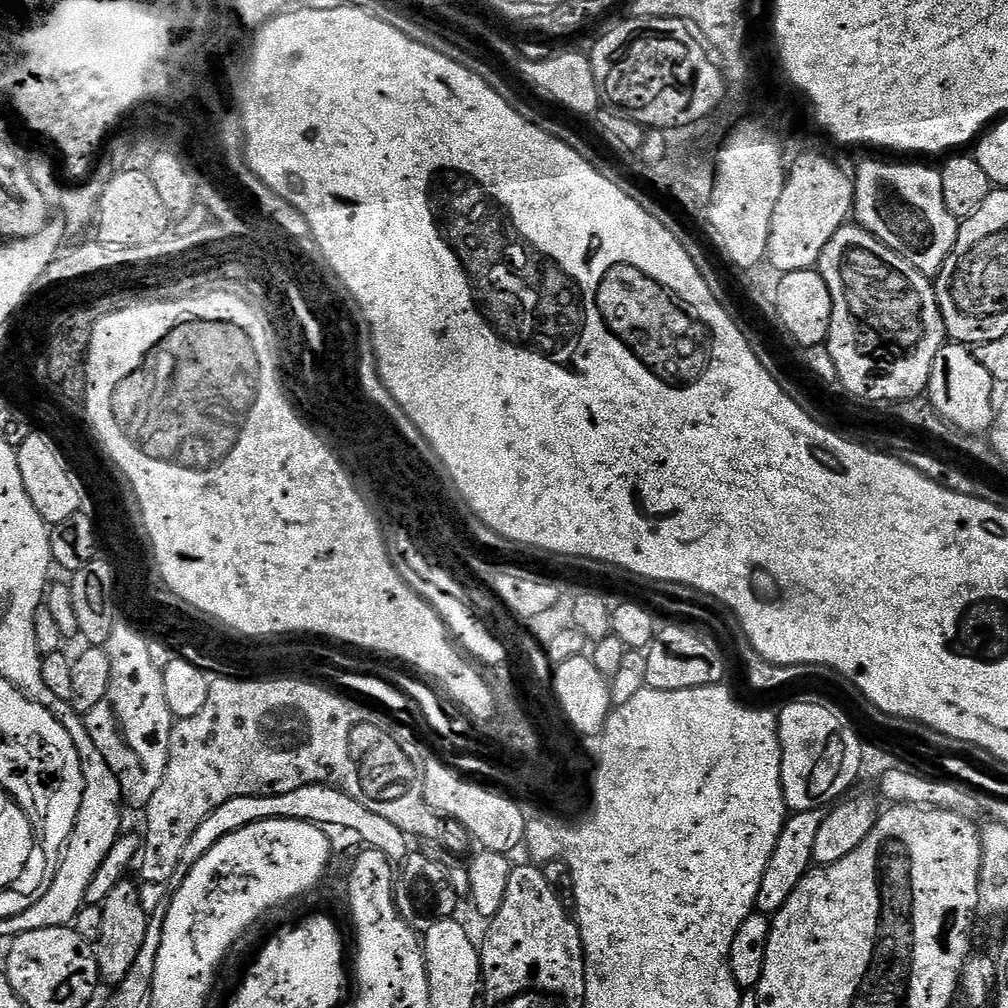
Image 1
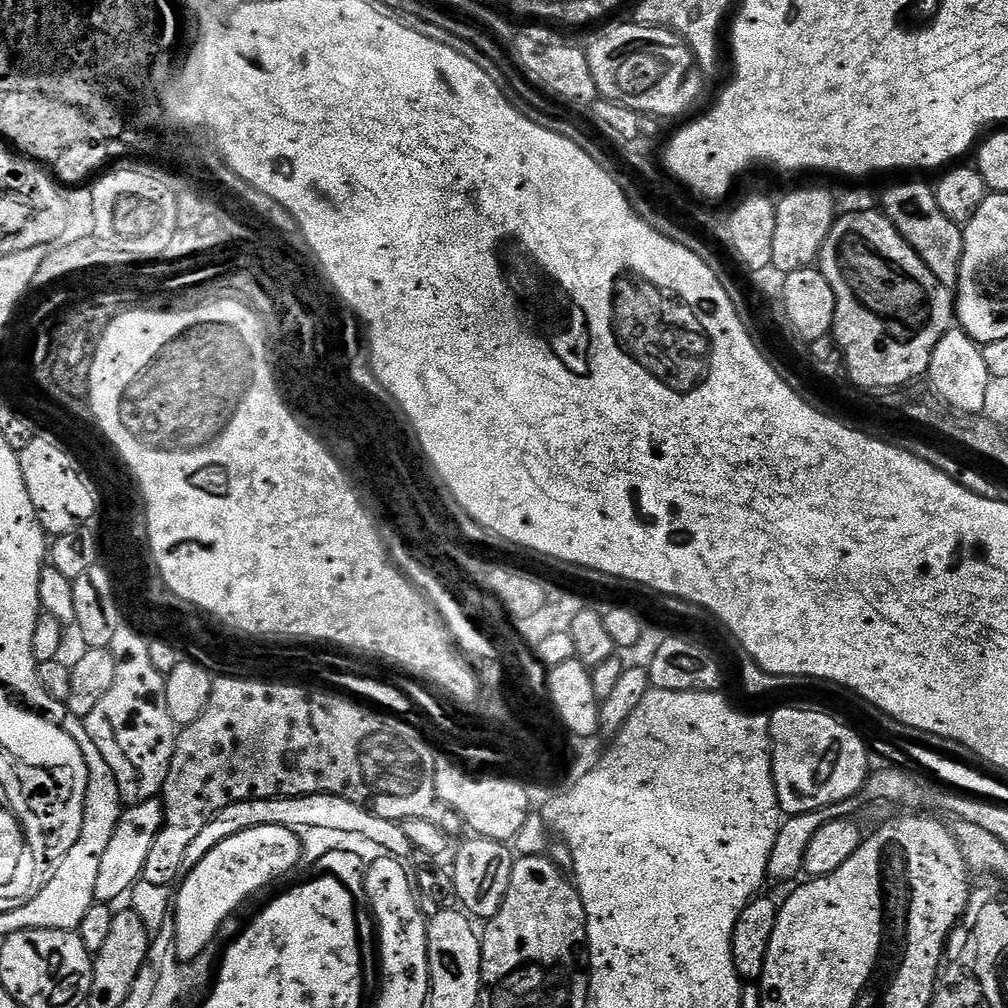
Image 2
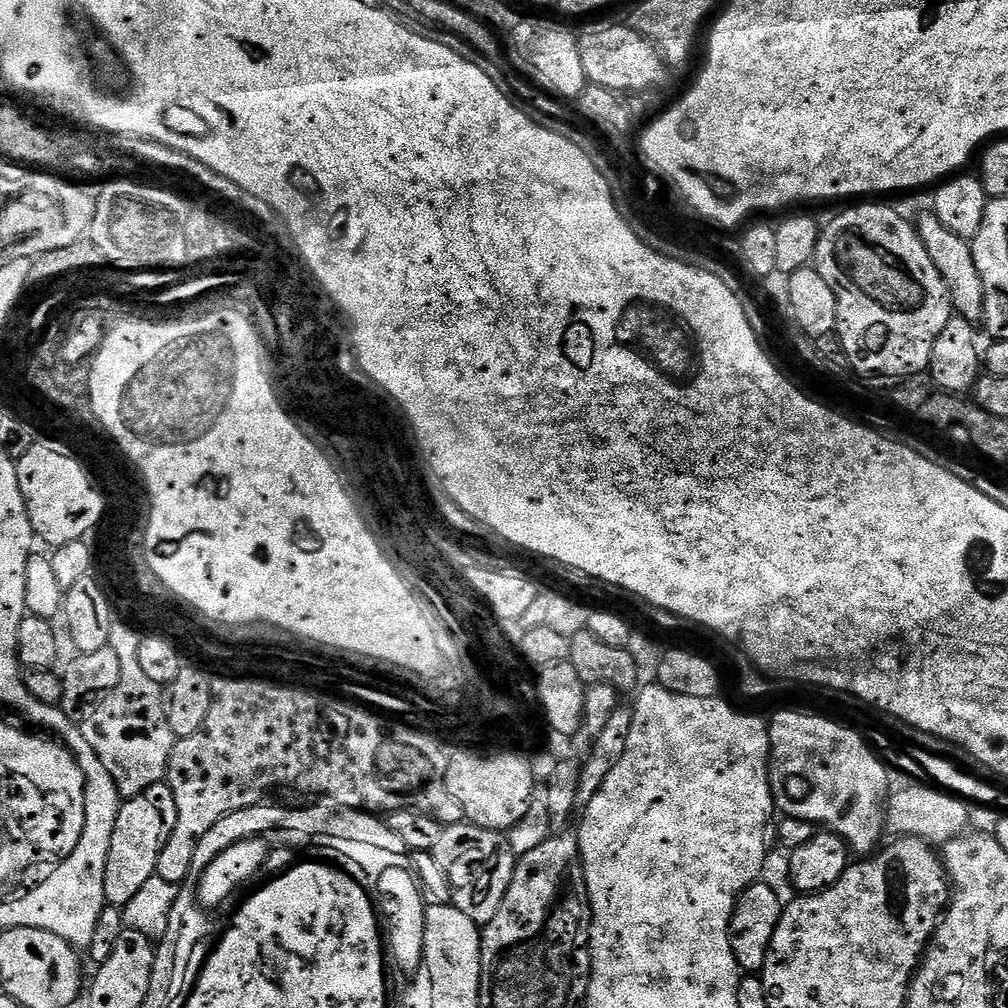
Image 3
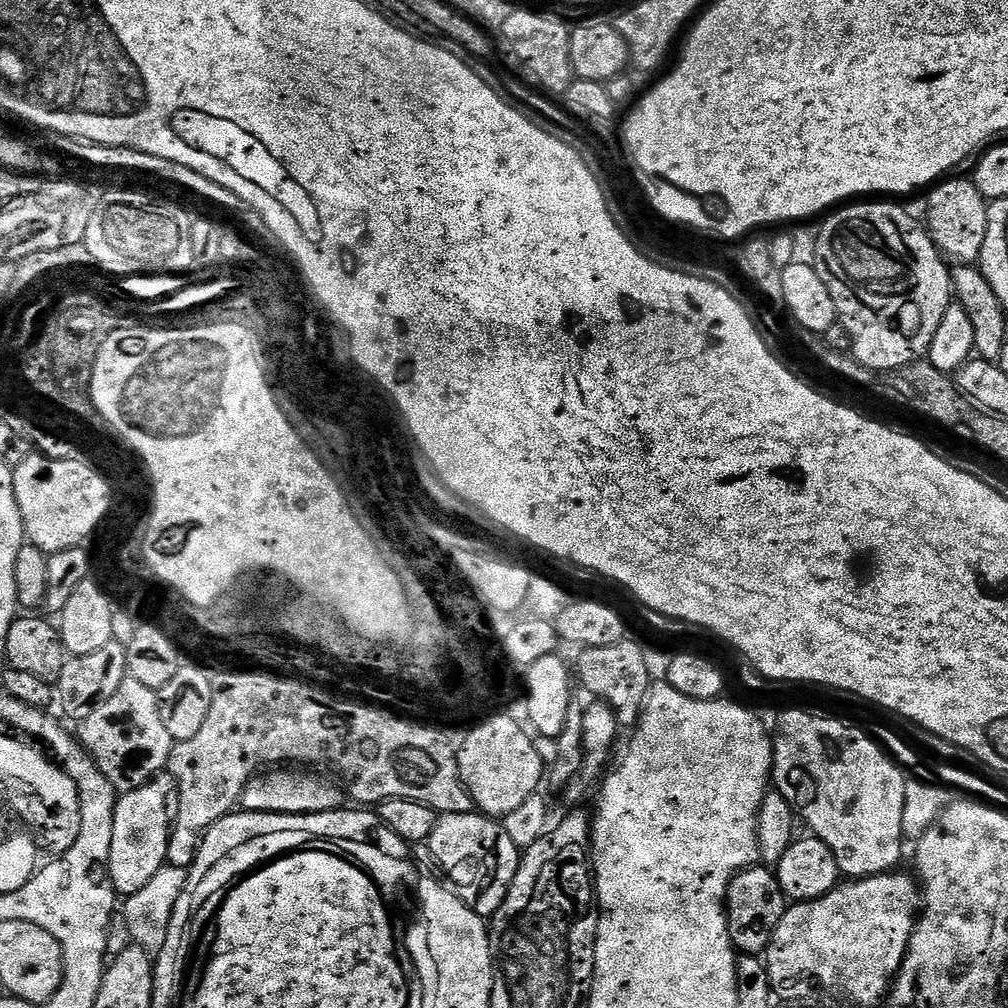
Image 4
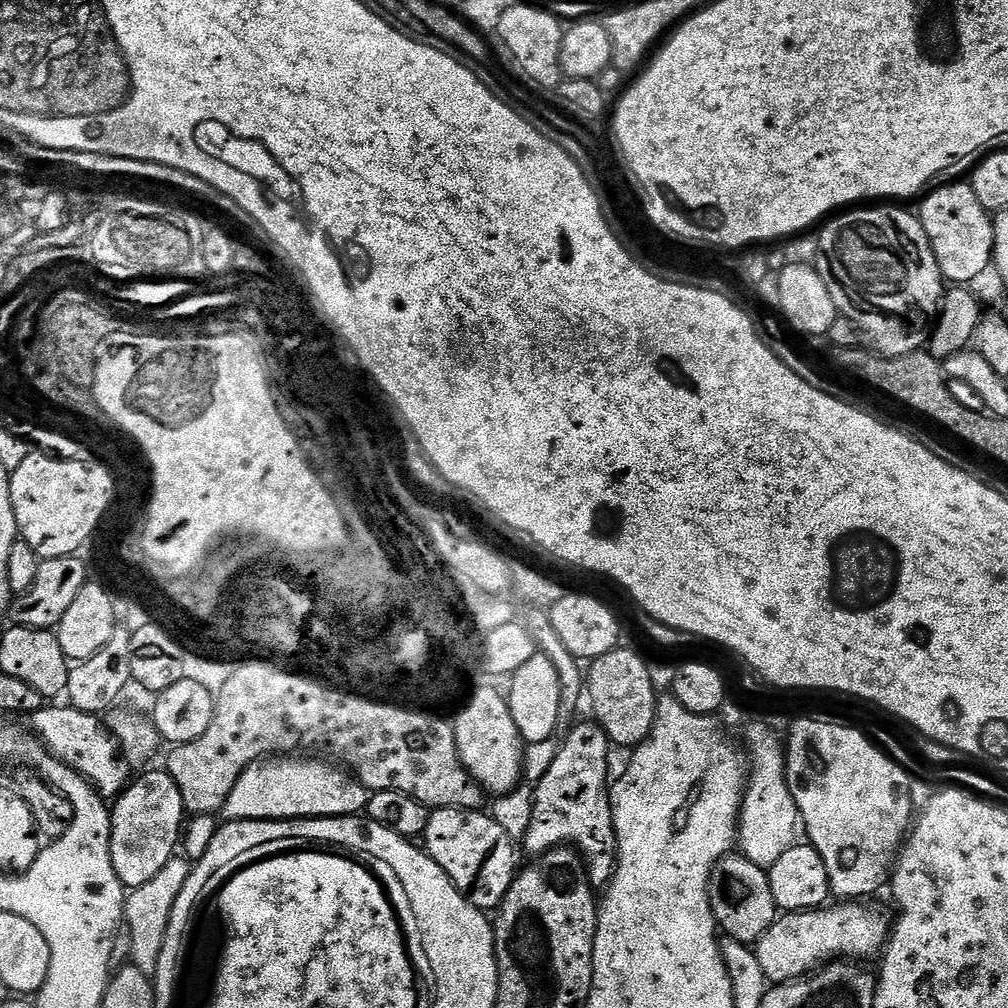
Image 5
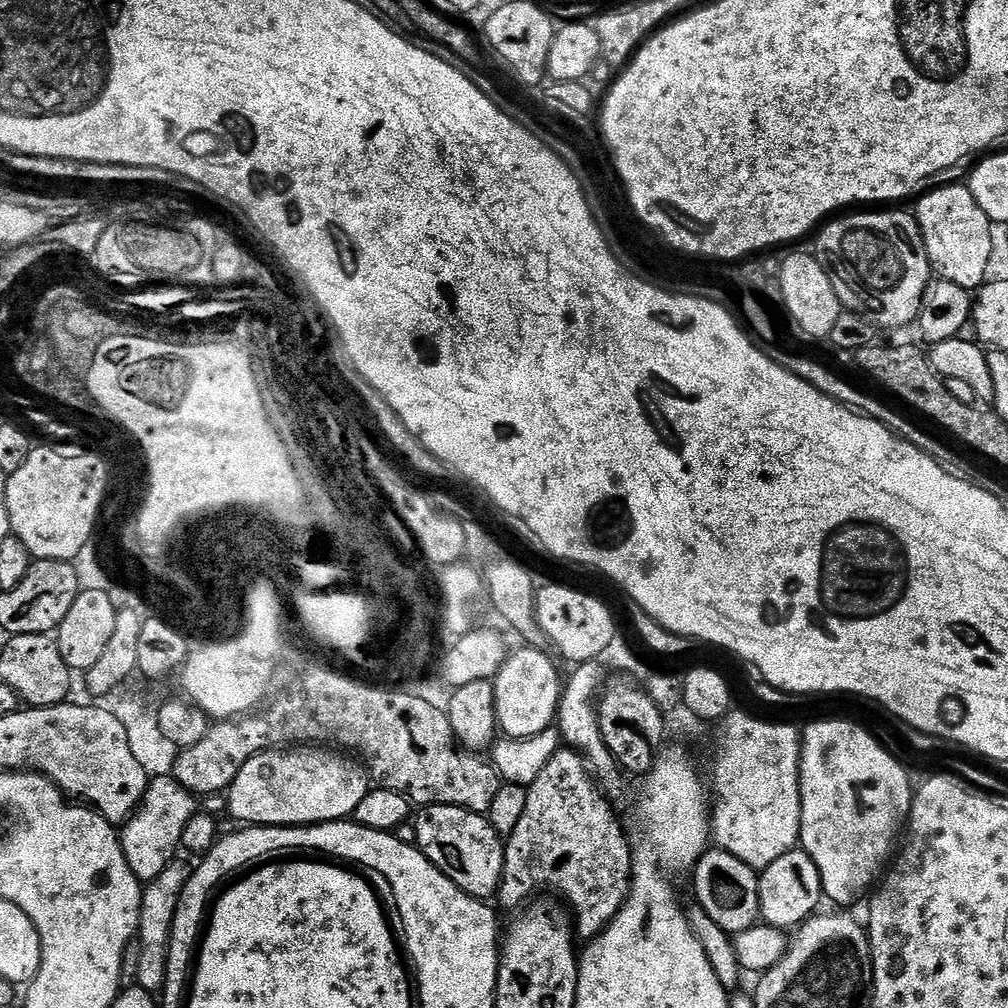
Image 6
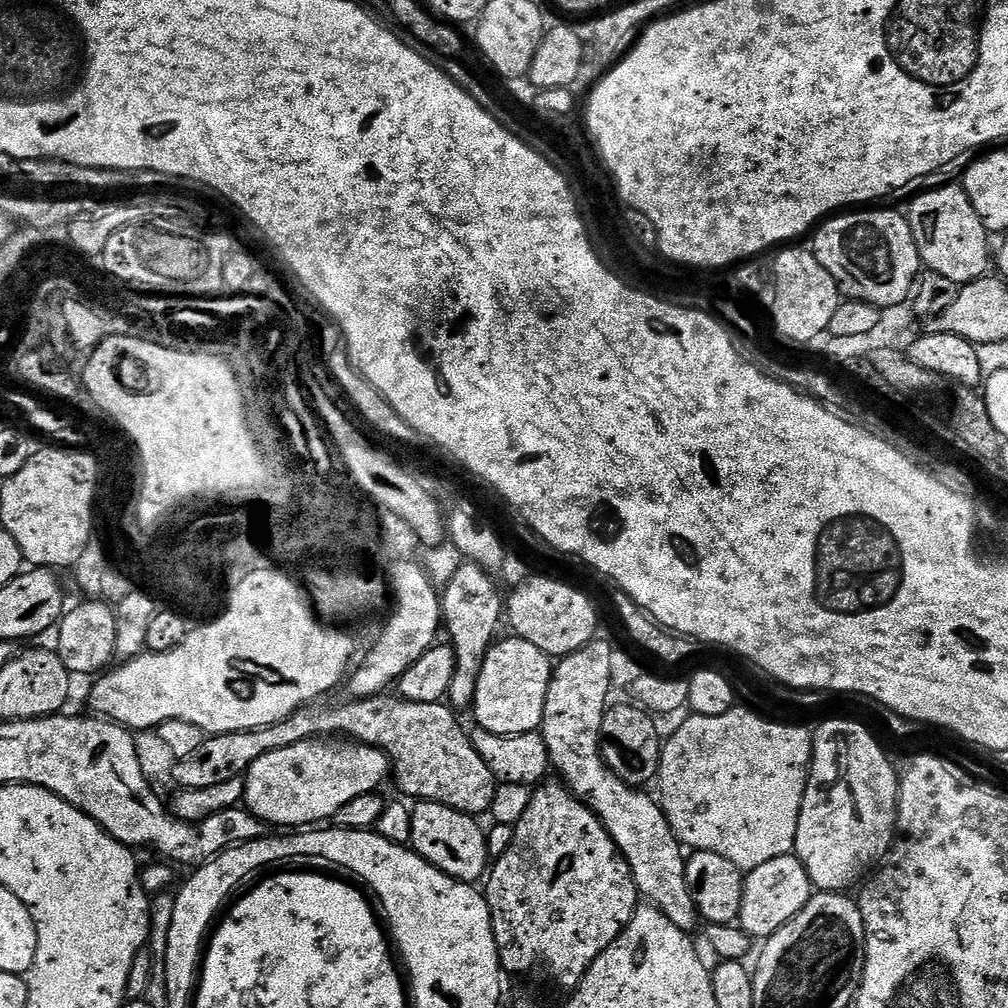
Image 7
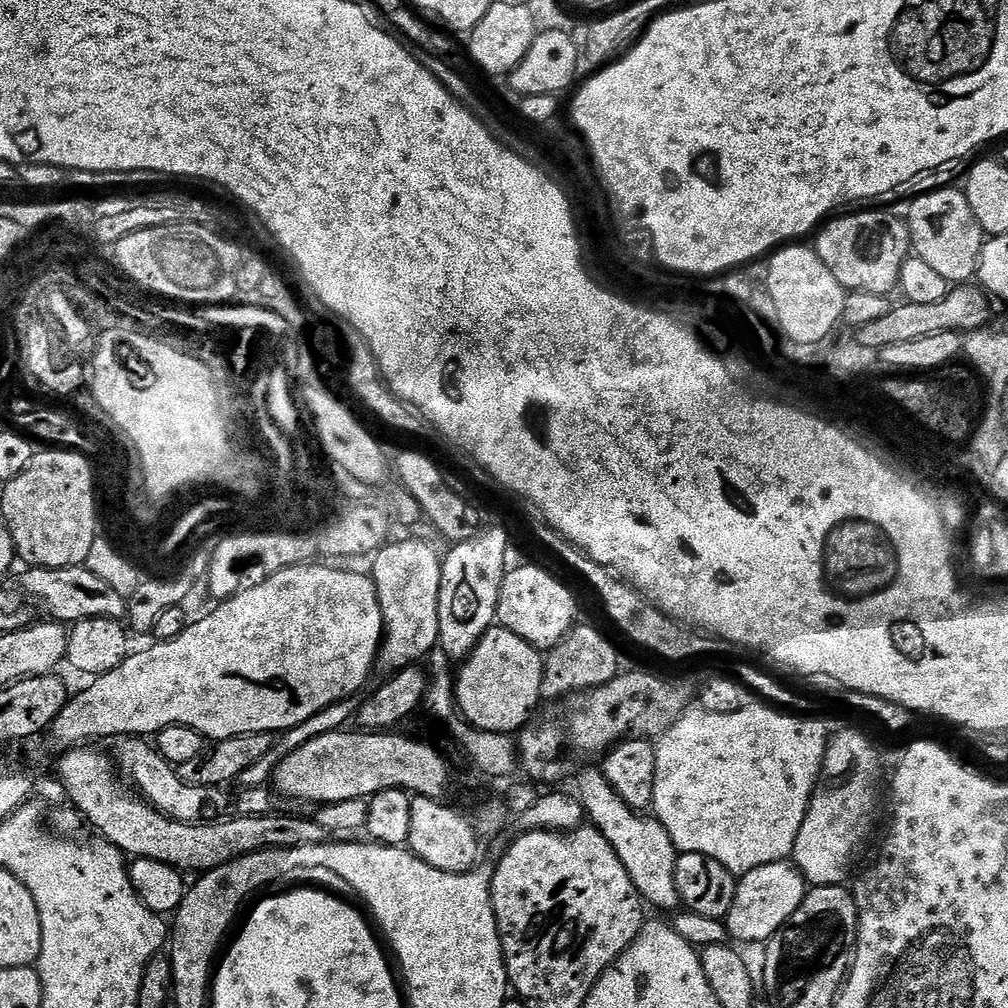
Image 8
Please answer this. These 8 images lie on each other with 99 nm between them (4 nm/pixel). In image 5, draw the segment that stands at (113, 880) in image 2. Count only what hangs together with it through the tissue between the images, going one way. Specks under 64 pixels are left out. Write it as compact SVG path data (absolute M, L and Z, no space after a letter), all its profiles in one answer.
M166 770L145 771L131 781L128 787L115 797L112 814L112 861L118 878L125 889L133 890L150 882L178 852L186 813L182 794L174 778Z

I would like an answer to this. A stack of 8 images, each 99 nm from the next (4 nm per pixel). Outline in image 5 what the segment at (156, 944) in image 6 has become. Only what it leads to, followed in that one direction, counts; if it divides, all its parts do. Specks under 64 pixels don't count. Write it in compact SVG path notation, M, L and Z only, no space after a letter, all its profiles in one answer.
M182 856L172 857L150 882L133 889L125 899L125 925L127 932L130 932L131 963L143 973L155 975L174 901L182 892L191 869L190 860Z

